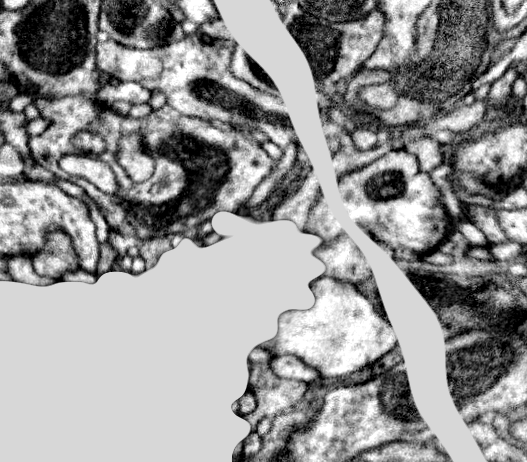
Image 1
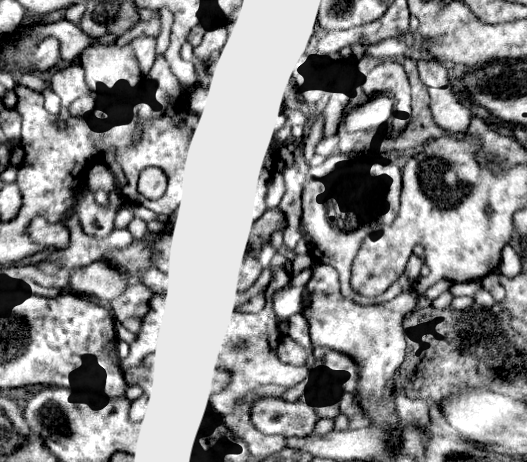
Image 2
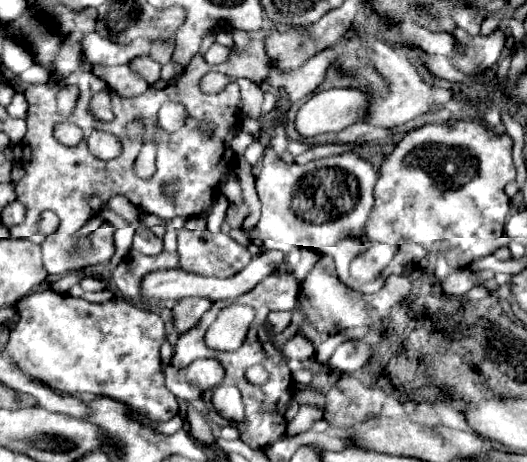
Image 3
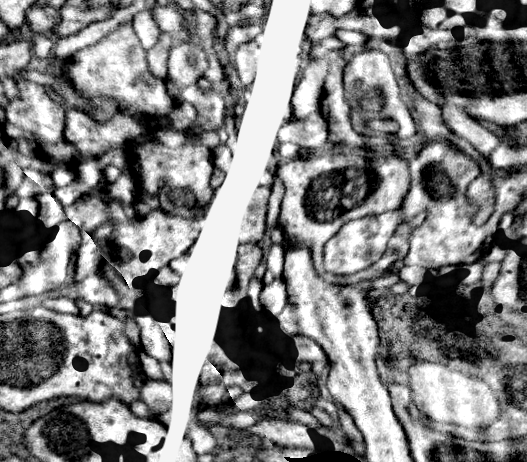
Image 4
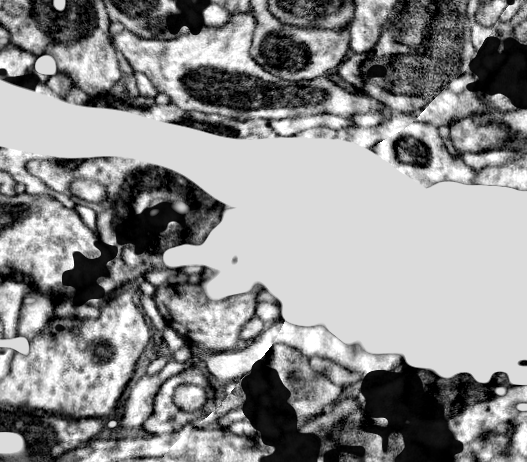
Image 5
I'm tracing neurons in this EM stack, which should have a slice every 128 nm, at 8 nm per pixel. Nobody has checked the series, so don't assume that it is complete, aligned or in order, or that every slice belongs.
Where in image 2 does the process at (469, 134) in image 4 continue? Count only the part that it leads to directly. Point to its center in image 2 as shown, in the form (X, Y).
(446, 110)

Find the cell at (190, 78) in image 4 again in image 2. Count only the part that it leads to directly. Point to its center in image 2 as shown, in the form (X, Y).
(216, 39)

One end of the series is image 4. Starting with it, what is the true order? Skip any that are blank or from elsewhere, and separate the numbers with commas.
4, 2, 3, 1, 5

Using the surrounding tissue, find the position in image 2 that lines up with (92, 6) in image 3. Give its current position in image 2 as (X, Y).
(87, 0)

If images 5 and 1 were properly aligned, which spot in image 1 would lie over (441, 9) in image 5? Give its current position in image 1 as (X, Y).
(459, 4)

